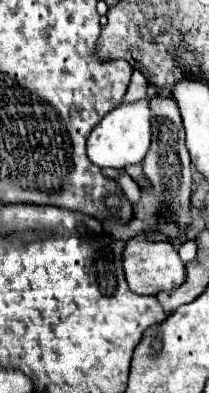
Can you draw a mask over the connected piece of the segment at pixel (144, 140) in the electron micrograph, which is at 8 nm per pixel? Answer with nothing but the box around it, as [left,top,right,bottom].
[87,100,151,168]

